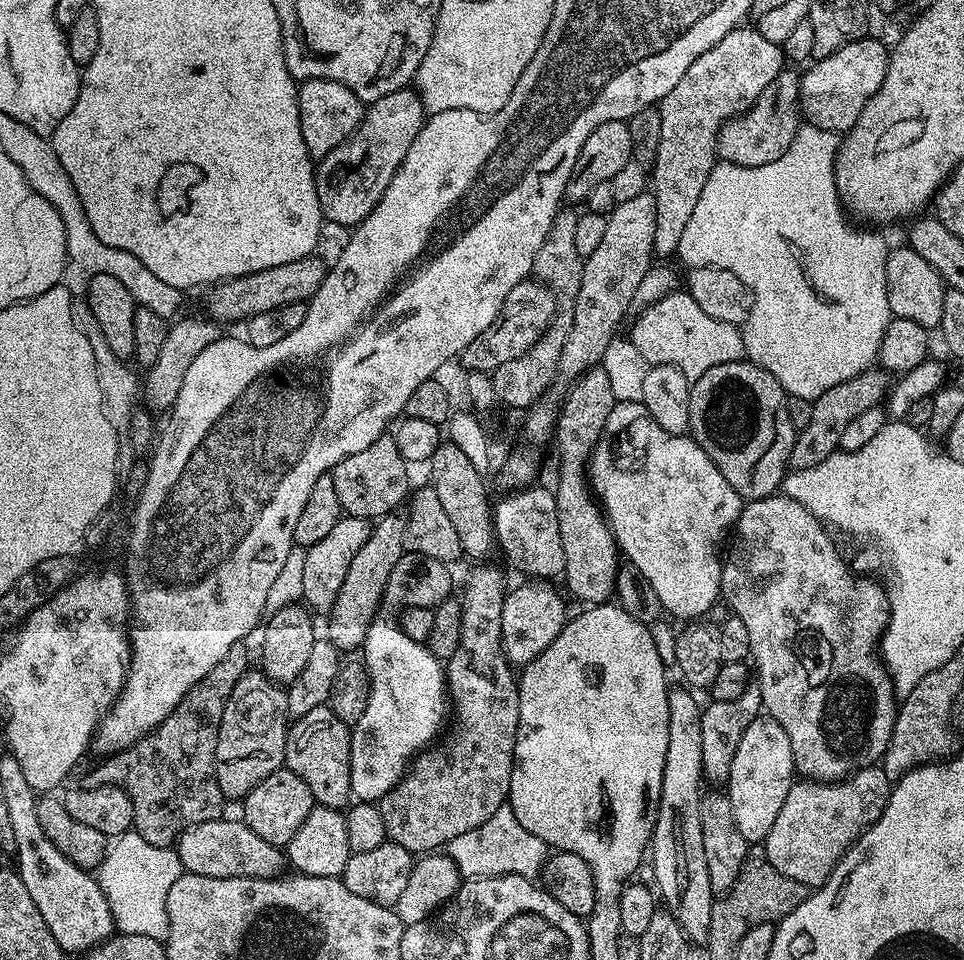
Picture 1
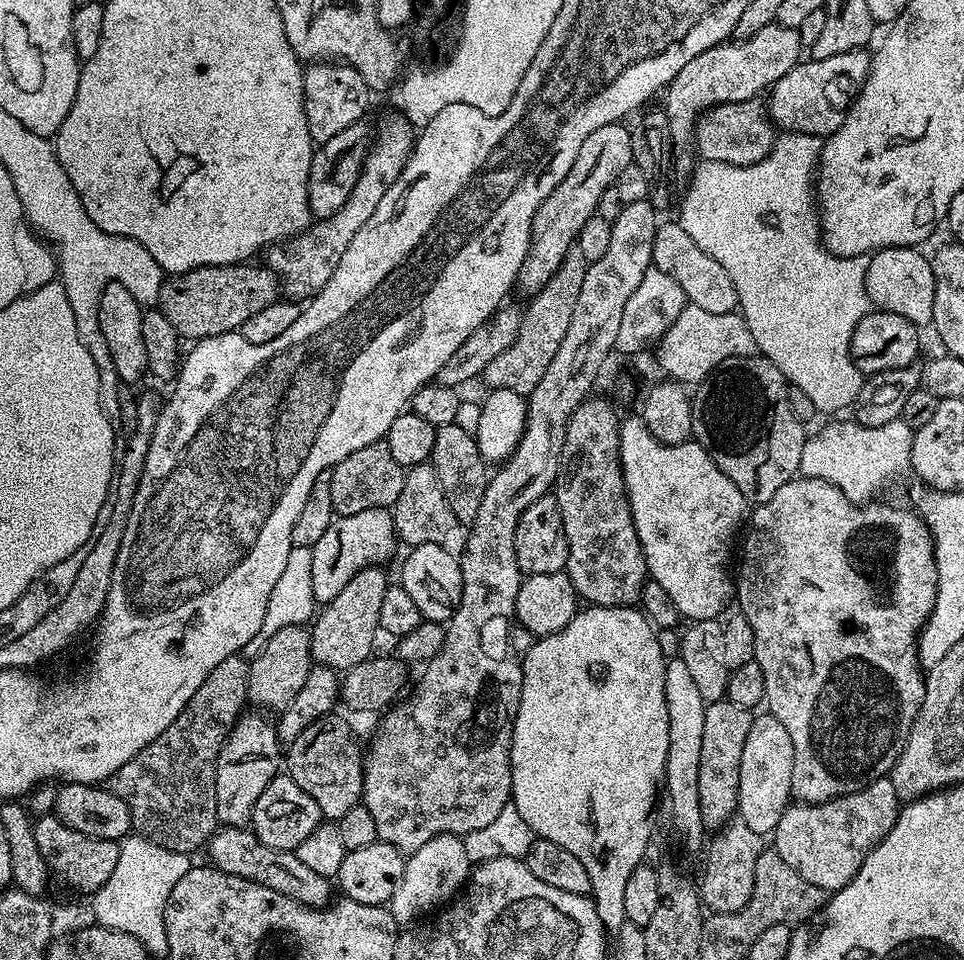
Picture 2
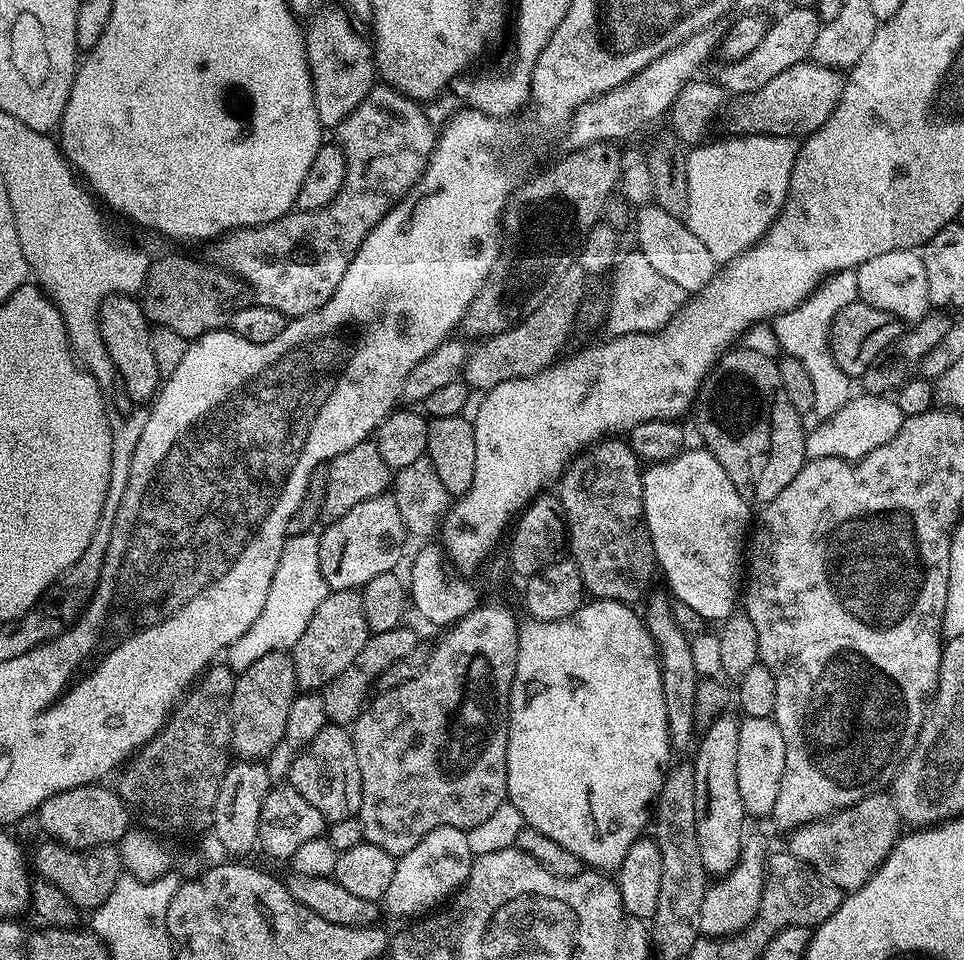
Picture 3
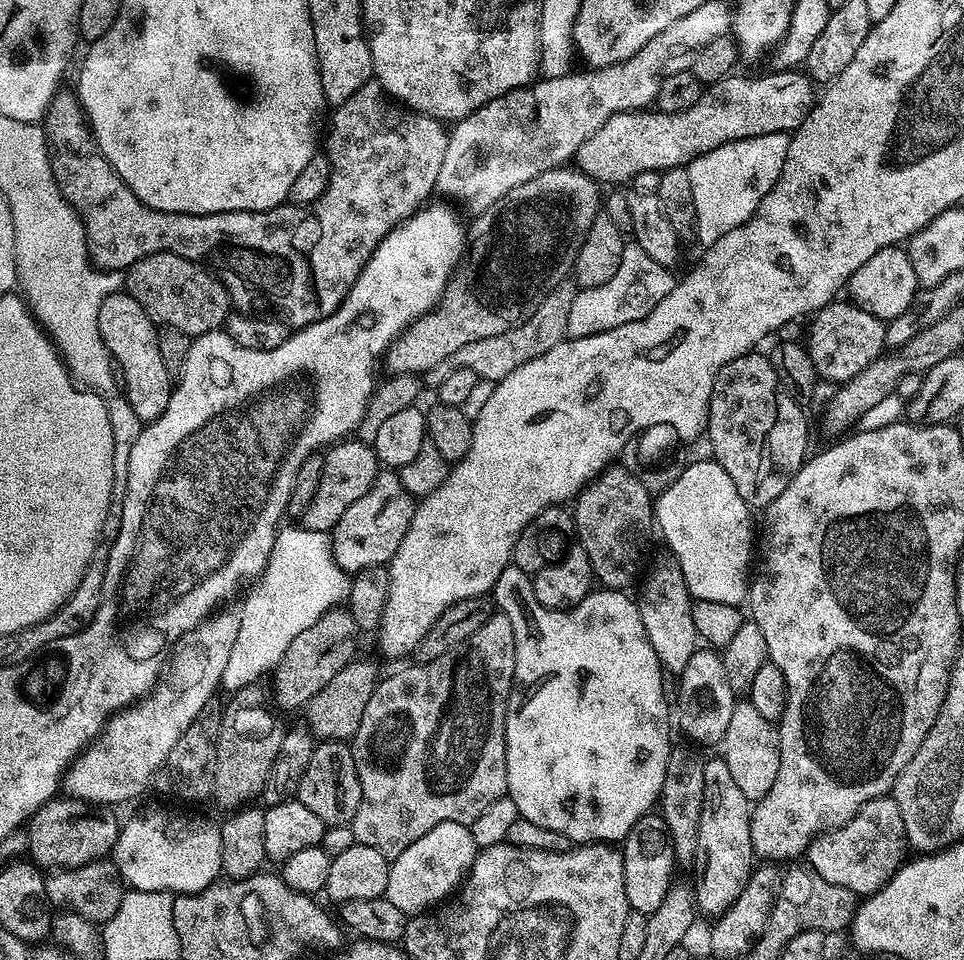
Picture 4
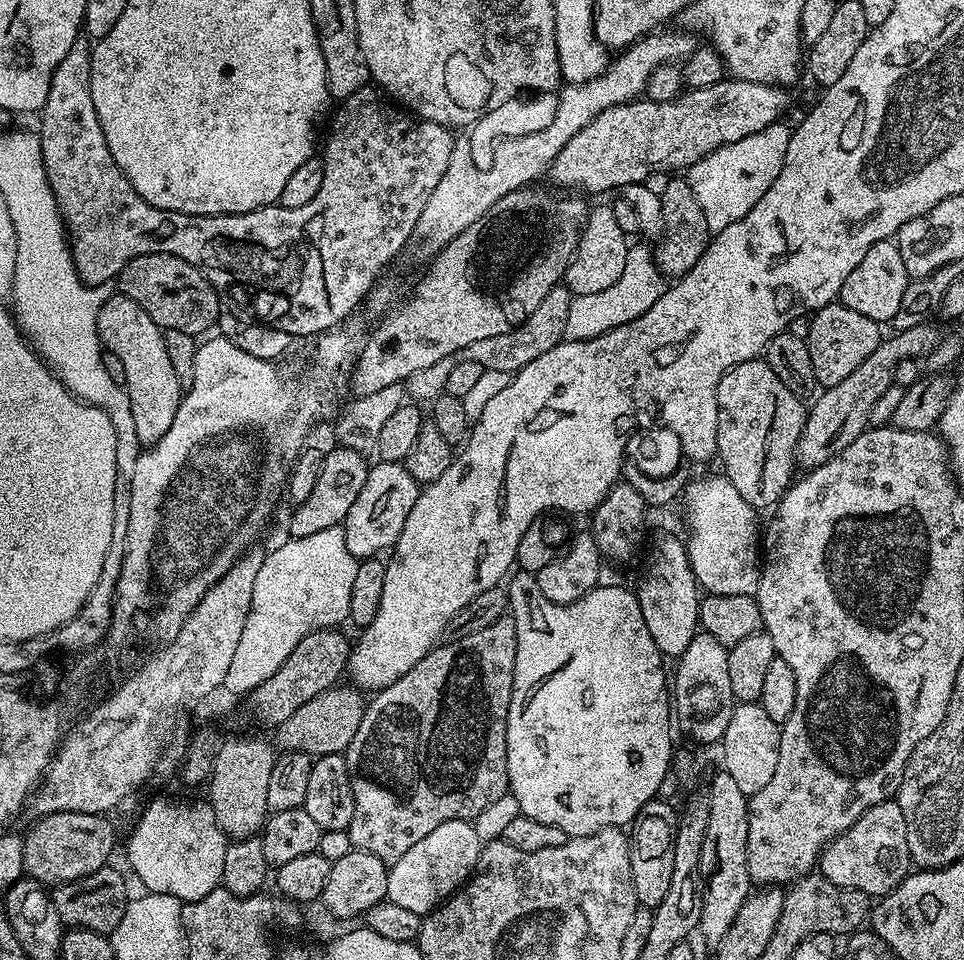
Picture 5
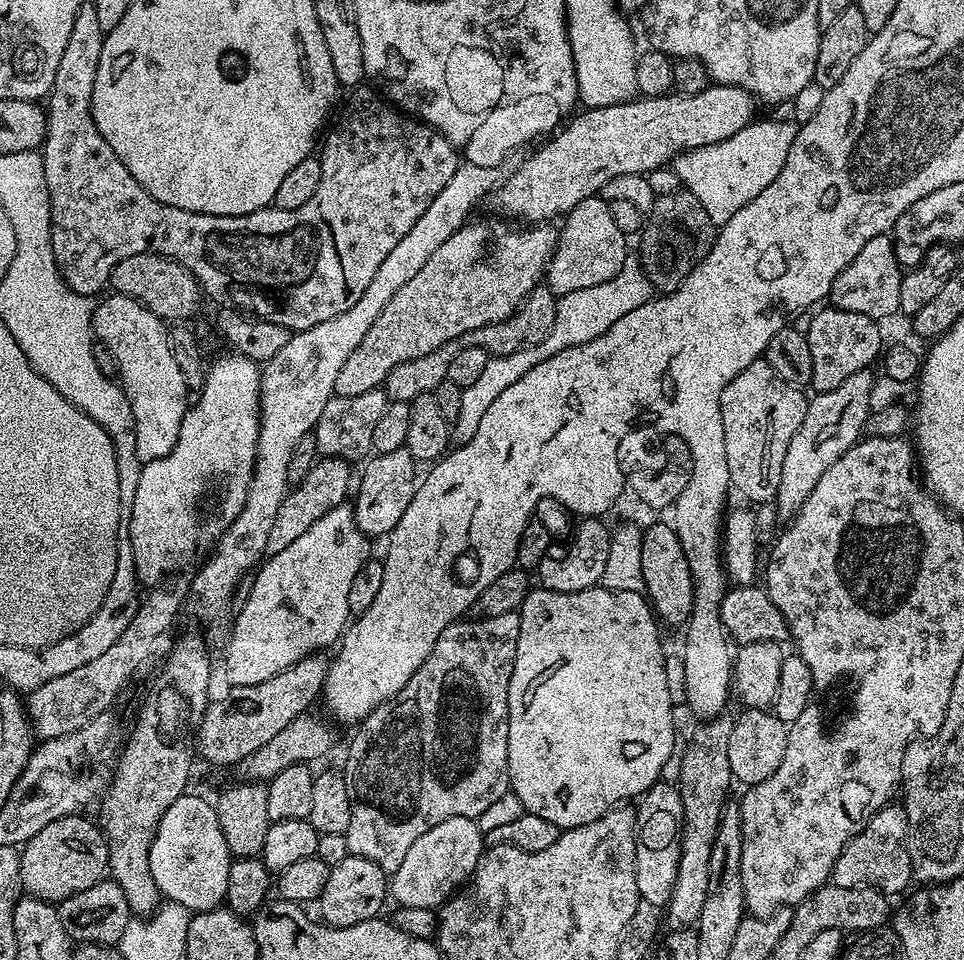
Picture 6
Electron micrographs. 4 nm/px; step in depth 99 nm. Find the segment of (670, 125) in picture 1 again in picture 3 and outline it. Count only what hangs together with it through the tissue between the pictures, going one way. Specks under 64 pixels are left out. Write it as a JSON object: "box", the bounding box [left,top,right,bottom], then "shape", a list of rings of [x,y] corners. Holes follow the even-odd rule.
{"box":[714,6,820,94],"shape":[[[793,6],[789,12],[782,13],[777,20],[773,19],[769,23],[766,38],[758,42],[758,46],[749,56],[738,58],[738,62],[721,63],[721,68],[714,75],[715,83],[728,94],[747,94],[762,90],[762,86],[766,86],[766,82],[773,78],[778,78],[782,70],[790,70],[790,66],[803,64],[811,57],[814,38],[818,38],[820,25],[820,15],[816,13],[815,7]]]}

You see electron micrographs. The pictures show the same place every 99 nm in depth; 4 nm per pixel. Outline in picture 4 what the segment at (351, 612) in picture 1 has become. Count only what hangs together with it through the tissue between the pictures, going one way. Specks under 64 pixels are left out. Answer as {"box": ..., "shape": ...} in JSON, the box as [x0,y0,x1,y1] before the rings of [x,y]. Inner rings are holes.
{"box":[274,606,357,709],"shape":[[[344,606],[331,608],[322,614],[322,618],[318,618],[318,622],[314,622],[314,626],[302,630],[302,634],[290,642],[290,650],[286,650],[274,669],[275,676],[278,676],[281,704],[286,708],[303,709],[307,706],[314,694],[318,694],[318,690],[322,690],[322,686],[326,686],[326,682],[330,682],[330,678],[334,678],[334,674],[338,674],[338,670],[342,670],[342,666],[346,666],[357,655],[356,636],[356,623]]]}

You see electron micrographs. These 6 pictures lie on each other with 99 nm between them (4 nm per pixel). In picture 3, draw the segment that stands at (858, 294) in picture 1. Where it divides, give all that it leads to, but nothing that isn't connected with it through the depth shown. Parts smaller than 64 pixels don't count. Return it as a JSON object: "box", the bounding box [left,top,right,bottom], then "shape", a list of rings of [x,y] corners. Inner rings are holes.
{"box":[683,136,858,418],"shape":[[[745,136],[716,140],[687,153],[688,209],[683,219],[690,234],[710,250],[717,265],[729,264],[758,243],[778,218],[788,197],[798,144],[790,136]],[[855,271],[836,272],[820,287],[815,288],[811,296],[802,301],[797,308],[783,312],[774,320],[781,353],[802,362],[802,366],[806,366],[810,373],[810,379],[814,381],[815,415],[820,418],[832,416],[838,410],[842,410],[842,406],[846,406],[846,402],[854,395],[853,381],[841,370],[838,362],[834,362],[830,337],[832,320],[843,308],[857,303],[857,300],[858,278]]]}

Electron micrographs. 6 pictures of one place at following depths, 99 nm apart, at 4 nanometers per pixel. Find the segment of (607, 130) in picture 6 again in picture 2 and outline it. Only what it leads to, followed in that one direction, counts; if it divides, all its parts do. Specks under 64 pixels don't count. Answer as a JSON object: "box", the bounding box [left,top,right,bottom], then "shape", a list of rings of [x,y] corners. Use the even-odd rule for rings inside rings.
{"box":[766,50,871,138],"shape":[[[864,50],[834,54],[834,58],[821,60],[808,58],[795,64],[767,93],[766,107],[773,125],[784,132],[814,134],[821,138],[831,136],[838,126],[842,126],[850,106],[866,82],[871,65],[871,55]]]}

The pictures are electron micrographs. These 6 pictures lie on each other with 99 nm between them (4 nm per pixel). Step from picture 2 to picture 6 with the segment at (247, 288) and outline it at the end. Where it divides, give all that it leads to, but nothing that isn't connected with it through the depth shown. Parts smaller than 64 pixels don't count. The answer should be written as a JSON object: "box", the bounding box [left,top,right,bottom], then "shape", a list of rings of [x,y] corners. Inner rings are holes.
{"box":[110,252,202,322],"shape":[[[143,252],[122,258],[118,266],[114,266],[110,288],[113,293],[134,298],[146,310],[165,322],[184,322],[200,308],[202,289],[200,283],[190,274],[186,266],[174,262],[157,252]]]}

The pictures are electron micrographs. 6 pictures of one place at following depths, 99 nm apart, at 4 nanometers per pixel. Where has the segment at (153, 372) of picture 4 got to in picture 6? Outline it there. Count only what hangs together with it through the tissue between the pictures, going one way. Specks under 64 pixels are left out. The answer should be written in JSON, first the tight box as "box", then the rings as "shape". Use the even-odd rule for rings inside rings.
{"box":[92,294,190,462],"shape":[[[108,294],[104,298],[101,304],[99,301],[93,307],[92,330],[95,339],[109,347],[110,353],[117,359],[118,380],[130,402],[130,410],[134,410],[138,458],[142,462],[157,460],[170,454],[170,450],[174,450],[178,442],[178,430],[182,430],[182,418],[190,407],[190,389],[182,378],[182,370],[178,370],[178,362],[174,362],[172,343],[168,341],[169,329],[165,321],[150,310],[146,310],[146,306],[134,302],[134,298],[129,296]]]}

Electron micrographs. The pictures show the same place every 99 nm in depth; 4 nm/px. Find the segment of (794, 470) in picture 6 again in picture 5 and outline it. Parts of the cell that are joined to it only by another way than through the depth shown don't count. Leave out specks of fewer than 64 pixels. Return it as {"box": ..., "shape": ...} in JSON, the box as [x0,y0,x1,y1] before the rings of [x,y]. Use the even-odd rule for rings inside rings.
{"box":[796,322,940,470],"shape":[[[922,322],[901,332],[893,331],[889,340],[888,337],[881,339],[878,350],[874,350],[874,354],[870,354],[870,358],[866,358],[862,366],[856,367],[847,378],[842,378],[838,386],[823,389],[811,401],[813,404],[807,409],[796,447],[796,462],[801,469],[811,470],[830,462],[830,458],[846,450],[846,446],[850,446],[850,442],[854,442],[854,438],[861,436],[869,427],[870,410],[874,410],[874,402],[878,402],[878,398],[882,398],[882,394],[893,387],[898,362],[920,360],[927,352],[935,350],[940,332],[928,323],[932,322]]]}

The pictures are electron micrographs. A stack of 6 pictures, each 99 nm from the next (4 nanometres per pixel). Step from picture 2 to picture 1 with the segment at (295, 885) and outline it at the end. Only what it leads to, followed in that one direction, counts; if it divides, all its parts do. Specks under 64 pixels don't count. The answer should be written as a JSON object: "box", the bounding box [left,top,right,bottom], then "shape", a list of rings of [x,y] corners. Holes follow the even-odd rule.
{"box":[174,819,286,879],"shape":[[[228,819],[202,822],[180,833],[180,839],[174,847],[180,859],[181,869],[210,878],[277,879],[286,868],[285,853],[266,842],[266,838],[258,838],[258,834],[254,834],[254,830],[250,830],[250,826],[244,823],[243,819]]]}

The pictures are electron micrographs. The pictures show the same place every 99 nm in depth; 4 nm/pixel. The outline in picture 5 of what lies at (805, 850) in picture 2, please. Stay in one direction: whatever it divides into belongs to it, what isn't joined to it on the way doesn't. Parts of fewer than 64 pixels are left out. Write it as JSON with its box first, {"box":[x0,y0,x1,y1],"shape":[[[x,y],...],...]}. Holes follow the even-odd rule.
{"box":[819,799,913,898],"shape":[[[895,799],[883,800],[878,806],[870,806],[850,830],[846,830],[838,838],[829,842],[824,853],[820,855],[819,875],[825,876],[834,886],[842,886],[850,890],[862,890],[869,898],[883,898],[892,892],[910,875],[913,867],[910,854],[910,842],[906,842],[906,814],[902,814],[902,806]]]}

